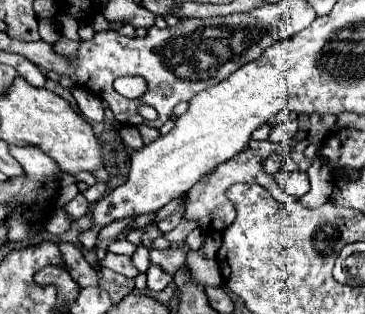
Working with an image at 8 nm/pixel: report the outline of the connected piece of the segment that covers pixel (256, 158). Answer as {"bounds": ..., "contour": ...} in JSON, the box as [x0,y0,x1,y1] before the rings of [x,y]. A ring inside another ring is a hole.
{"bounds":[184,140,280,232],"contour":[[[250,140],[246,150],[242,150],[240,154],[236,154],[234,160],[224,162],[222,166],[214,168],[210,174],[206,174],[206,178],[202,178],[200,182],[194,184],[194,188],[186,194],[186,202],[184,202],[184,220],[188,222],[196,222],[200,230],[210,232],[222,232],[230,226],[230,222],[234,222],[234,206],[230,204],[230,200],[226,198],[226,190],[236,184],[236,182],[250,182],[250,184],[262,184],[264,188],[272,188],[272,190],[280,190],[280,186],[274,182],[274,178],[270,174],[266,174],[264,170],[264,160],[276,150],[276,144],[264,140],[264,142],[256,142]]]}

